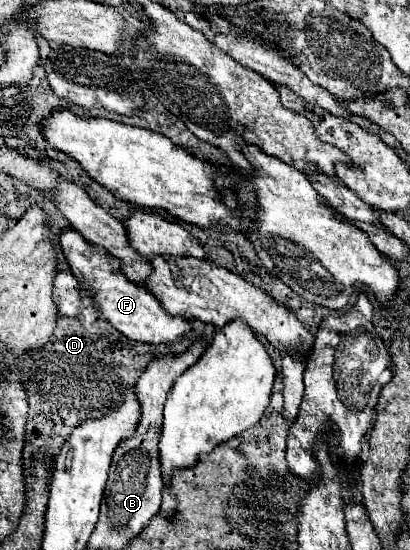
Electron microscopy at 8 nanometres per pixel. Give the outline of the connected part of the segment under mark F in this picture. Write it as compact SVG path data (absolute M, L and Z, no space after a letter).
M67 230L61 236L61 248L65 252L65 258L73 274L83 282L85 288L93 292L93 300L95 300L95 306L101 310L101 316L109 324L113 324L113 328L123 332L129 340L137 340L153 346L175 344L193 330L191 322L179 316L167 314L167 310L161 306L161 302L157 302L157 298L153 298L149 290L129 282L125 274L121 274L121 262L117 262L117 258L113 258L99 246L89 244L79 232Z

